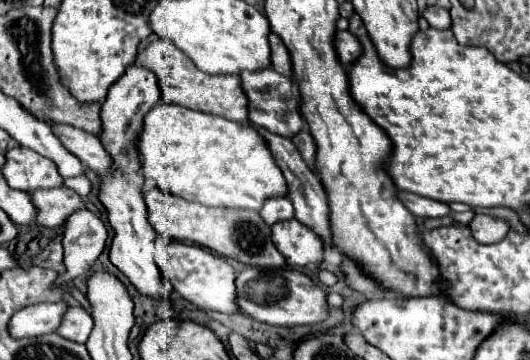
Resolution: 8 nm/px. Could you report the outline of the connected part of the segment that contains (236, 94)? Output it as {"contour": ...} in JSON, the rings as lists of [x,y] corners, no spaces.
{"contour":[[[159,37],[151,39],[137,55],[135,59],[139,65],[151,69],[157,73],[159,77],[159,87],[161,87],[161,95],[167,103],[173,105],[181,105],[193,111],[203,111],[203,113],[211,113],[211,115],[219,115],[237,123],[247,123],[247,97],[241,89],[241,77],[239,75],[209,75],[209,73],[201,73],[201,69],[197,69],[189,57],[185,57],[185,53],[181,53],[181,49],[177,49],[175,45],[161,41]]]}

